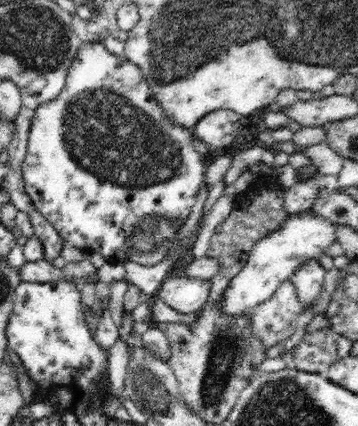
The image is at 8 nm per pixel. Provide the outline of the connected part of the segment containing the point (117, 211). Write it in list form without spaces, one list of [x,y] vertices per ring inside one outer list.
[[[98,41],[82,43],[73,64],[70,66],[65,88],[52,101],[41,105],[36,110],[28,133],[26,155],[21,163],[24,191],[31,198],[33,208],[37,208],[37,212],[41,213],[53,225],[53,228],[59,232],[67,244],[77,247],[85,253],[101,253],[105,262],[124,264],[133,262],[141,266],[155,265],[164,258],[164,255],[163,253],[155,254],[153,251],[139,251],[134,247],[129,247],[128,239],[138,232],[138,225],[145,218],[153,218],[153,220],[161,218],[161,220],[167,220],[169,224],[177,224],[177,227],[183,225],[195,206],[197,194],[205,185],[206,167],[207,163],[205,163],[200,151],[195,149],[192,136],[187,128],[183,128],[175,120],[165,116],[161,104],[155,100],[153,91],[145,80],[141,68],[126,58],[115,57]]]

